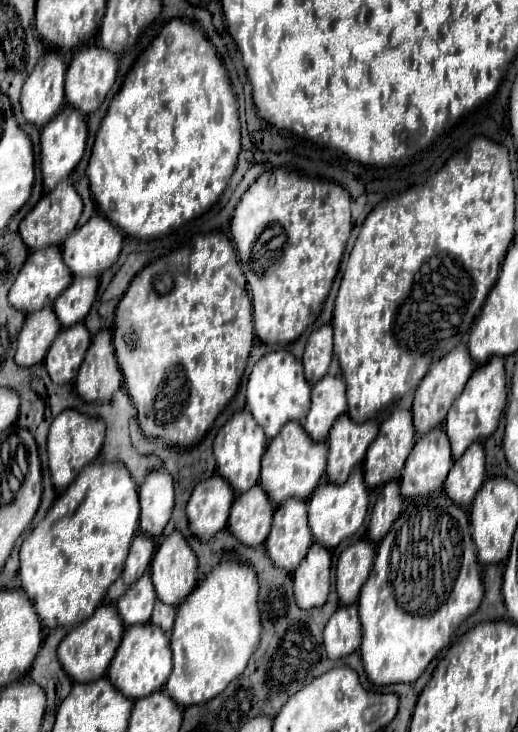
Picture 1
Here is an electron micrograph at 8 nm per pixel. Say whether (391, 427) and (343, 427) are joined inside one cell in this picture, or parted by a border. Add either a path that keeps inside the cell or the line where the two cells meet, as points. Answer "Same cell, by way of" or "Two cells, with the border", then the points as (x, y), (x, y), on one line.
Two cells, with the border (364, 466), (366, 452), (368, 451), (368, 448), (372, 445), (373, 439), (376, 439), (377, 431), (379, 431), (379, 422)

